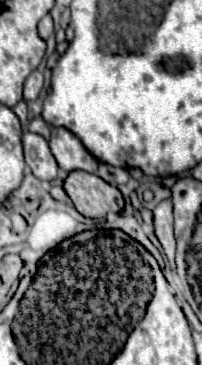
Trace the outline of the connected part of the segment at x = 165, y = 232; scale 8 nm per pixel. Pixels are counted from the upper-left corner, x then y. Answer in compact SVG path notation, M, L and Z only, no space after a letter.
M170 199L158 203L158 207L152 213L154 213L154 235L158 237L160 245L164 247L170 269L176 271L176 263L174 263L176 239L174 239L174 231L172 231L172 205L170 205Z

